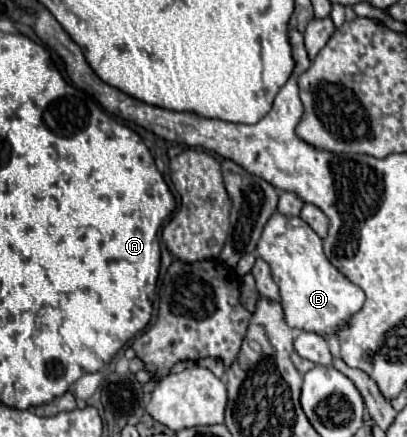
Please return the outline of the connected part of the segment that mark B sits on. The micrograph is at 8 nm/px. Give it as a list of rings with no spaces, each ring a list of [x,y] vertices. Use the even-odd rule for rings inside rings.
[[[271,215],[257,245],[257,253],[269,263],[273,281],[279,287],[283,315],[289,327],[301,331],[313,331],[317,335],[337,335],[349,319],[361,311],[365,293],[359,285],[351,283],[341,271],[337,271],[323,253],[319,235],[299,217]]]

